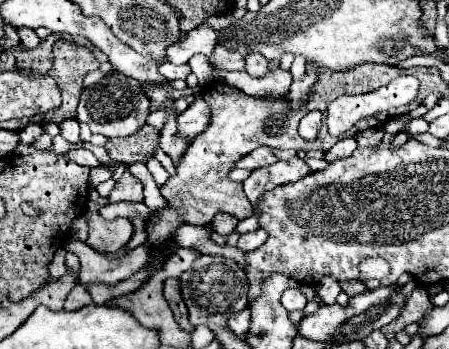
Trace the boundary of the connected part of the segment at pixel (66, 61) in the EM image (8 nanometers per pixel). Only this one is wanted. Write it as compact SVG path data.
M60 39L54 43L52 73L54 73L54 81L62 91L62 105L46 113L44 123L52 119L54 123L62 123L64 119L76 117L76 107L82 93L82 81L88 75L88 71L94 71L98 67L100 67L100 61L94 57L90 49L66 39Z

